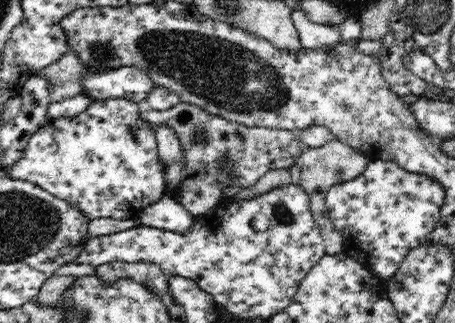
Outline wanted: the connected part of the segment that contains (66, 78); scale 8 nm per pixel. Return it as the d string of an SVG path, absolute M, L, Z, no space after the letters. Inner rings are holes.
M68 51L58 61L40 69L38 76L46 76L51 102L62 101L82 92L81 73L84 64L78 52Z

